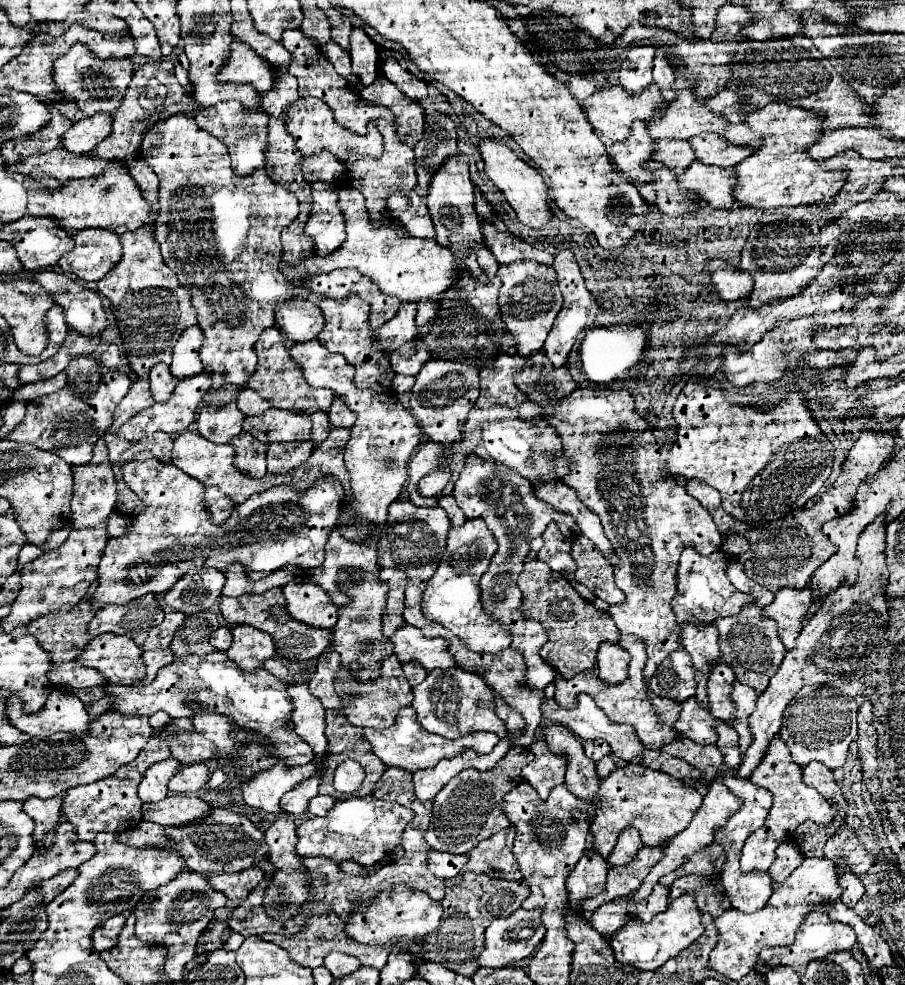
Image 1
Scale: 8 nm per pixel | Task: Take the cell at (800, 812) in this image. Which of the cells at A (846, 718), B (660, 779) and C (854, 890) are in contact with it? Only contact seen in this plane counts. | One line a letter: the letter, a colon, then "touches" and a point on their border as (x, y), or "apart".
A: touches (789, 751)
B: apart
C: apart

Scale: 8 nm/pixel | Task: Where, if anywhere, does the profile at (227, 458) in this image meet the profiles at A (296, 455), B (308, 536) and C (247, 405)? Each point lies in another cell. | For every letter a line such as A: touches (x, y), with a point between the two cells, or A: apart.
A: touches (276, 473)
B: touches (188, 475)
C: apart

